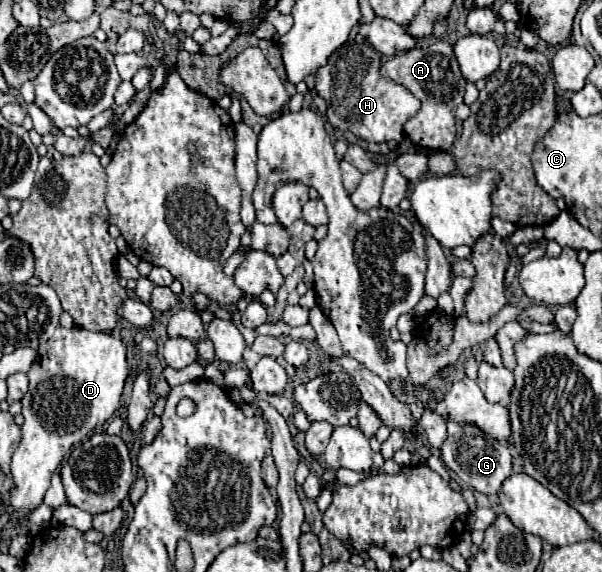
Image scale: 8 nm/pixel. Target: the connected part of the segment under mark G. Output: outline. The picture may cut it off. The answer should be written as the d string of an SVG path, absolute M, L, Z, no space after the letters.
M447 420L447 440L441 446L443 462L453 470L467 486L475 488L481 494L497 494L499 486L511 476L511 454L507 446L501 446L495 438L483 434L475 426L461 426Z

